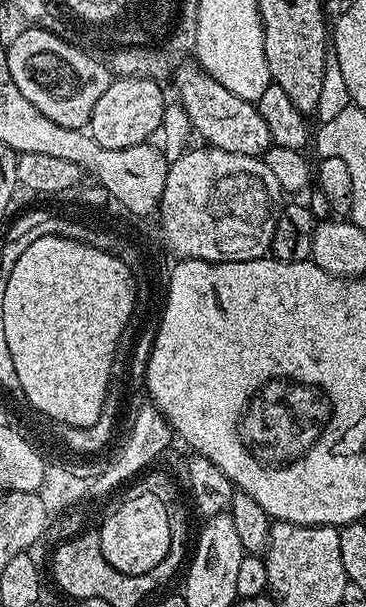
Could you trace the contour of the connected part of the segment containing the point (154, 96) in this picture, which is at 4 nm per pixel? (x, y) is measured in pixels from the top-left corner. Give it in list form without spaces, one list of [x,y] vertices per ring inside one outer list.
[[[134,74],[126,78],[115,78],[104,89],[100,101],[96,101],[96,109],[92,109],[92,117],[88,124],[88,134],[104,149],[128,149],[132,145],[140,145],[147,141],[153,140],[153,135],[159,134],[162,118],[168,109],[168,103],[162,96],[163,84],[159,80],[152,78],[141,78]]]

